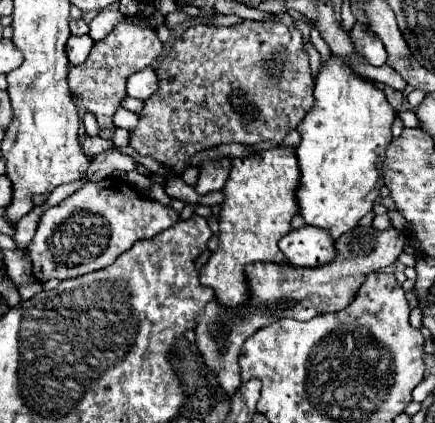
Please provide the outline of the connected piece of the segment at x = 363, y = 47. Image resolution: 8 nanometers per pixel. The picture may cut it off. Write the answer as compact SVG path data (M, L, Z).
M355 24L353 30L351 30L351 40L353 40L353 46L355 50L365 56L365 60L373 66L383 66L385 60L387 60L387 52L385 52L385 46L383 42L379 40L377 34L373 34L367 26L361 26L361 24Z

